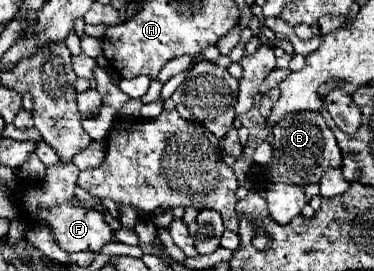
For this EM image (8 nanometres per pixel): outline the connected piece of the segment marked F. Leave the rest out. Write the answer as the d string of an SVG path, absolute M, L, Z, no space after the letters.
M55 163L51 167L47 167L47 177L43 179L43 183L39 183L39 197L25 197L25 207L27 209L39 209L35 221L47 221L59 247L67 253L73 251L93 251L97 253L103 245L107 245L115 231L111 229L111 225L105 221L103 213L99 211L91 211L91 209L81 209L81 207L73 207L69 201L75 197L75 187L77 187L77 175L79 169L73 163Z

